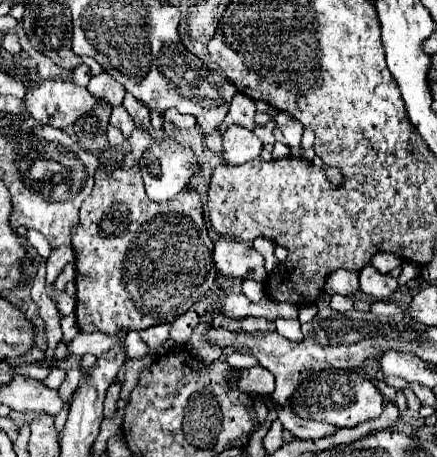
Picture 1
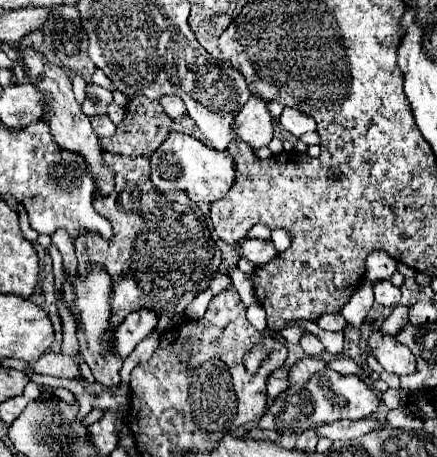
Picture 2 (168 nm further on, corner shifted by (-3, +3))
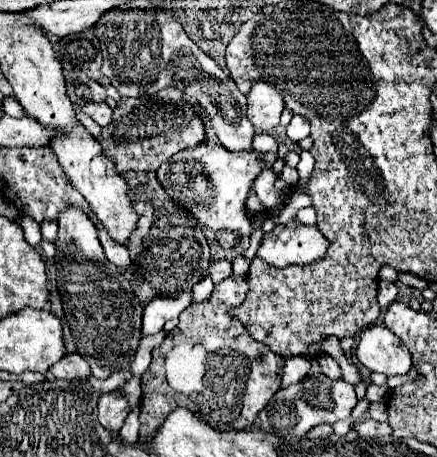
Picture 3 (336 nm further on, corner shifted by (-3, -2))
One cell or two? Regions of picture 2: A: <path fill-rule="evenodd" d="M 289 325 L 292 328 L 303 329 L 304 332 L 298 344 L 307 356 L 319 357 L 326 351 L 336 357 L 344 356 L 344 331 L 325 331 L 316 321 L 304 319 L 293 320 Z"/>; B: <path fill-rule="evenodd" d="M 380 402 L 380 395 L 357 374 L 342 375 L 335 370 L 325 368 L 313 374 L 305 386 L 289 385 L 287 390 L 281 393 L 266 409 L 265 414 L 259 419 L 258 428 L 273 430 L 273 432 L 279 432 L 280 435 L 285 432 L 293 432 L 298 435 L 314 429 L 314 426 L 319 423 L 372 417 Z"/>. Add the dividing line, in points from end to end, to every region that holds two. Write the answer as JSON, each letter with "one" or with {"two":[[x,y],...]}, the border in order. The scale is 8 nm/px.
{"A":{"two":[[304,331],[310,331],[326,350]]},"B":"one"}

